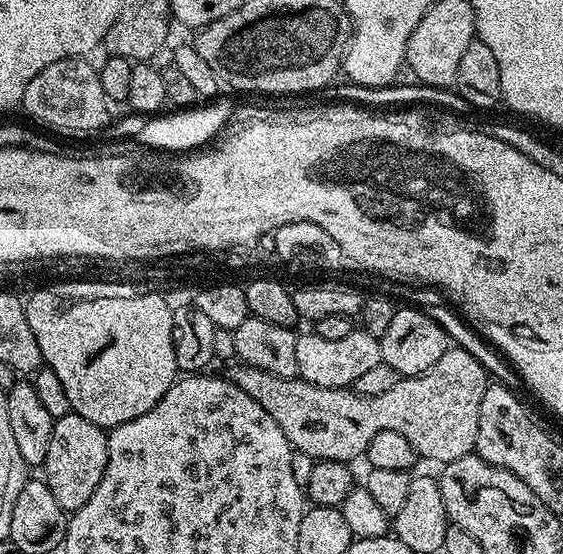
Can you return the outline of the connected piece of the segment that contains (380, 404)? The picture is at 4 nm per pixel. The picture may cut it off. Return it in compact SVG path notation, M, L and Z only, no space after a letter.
M451 345L450 350L444 352L444 356L440 356L432 368L428 368L428 372L411 378L399 377L394 387L388 392L380 392L380 396L355 394L350 388L320 388L300 377L272 376L272 372L264 372L264 368L252 368L245 364L234 364L230 368L230 382L236 384L236 388L248 392L248 396L252 396L252 400L256 400L256 404L260 404L260 408L264 408L272 420L276 420L295 451L309 458L353 463L353 458L361 459L365 455L376 432L400 432L400 436L406 437L408 444L412 444L419 459L431 458L437 464L460 460L460 456L475 453L476 432L480 428L480 400L484 400L488 373L472 353L462 350L458 345Z

